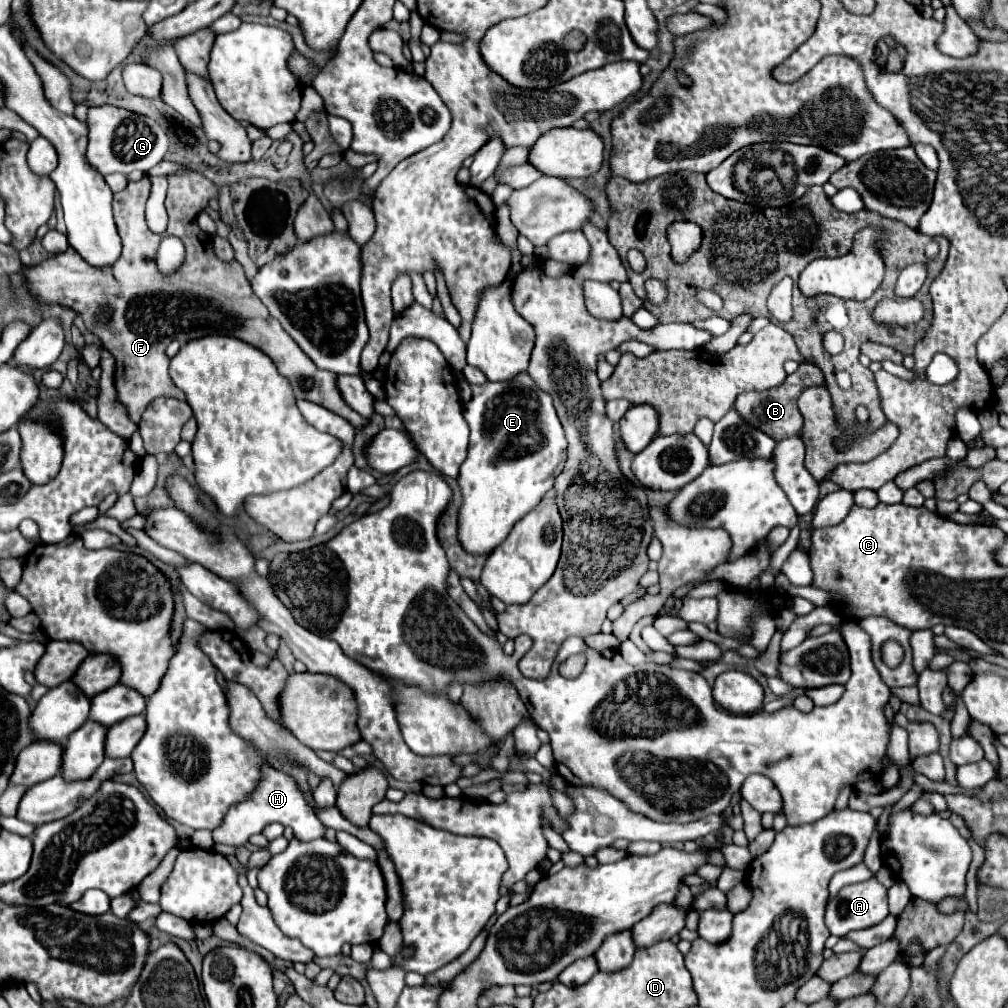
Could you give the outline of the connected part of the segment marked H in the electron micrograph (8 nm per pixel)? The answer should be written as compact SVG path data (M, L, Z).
M272 767L264 769L264 779L258 783L258 789L252 793L252 797L244 803L232 805L230 811L226 813L222 825L218 829L214 829L214 841L216 843L224 843L224 845L246 845L248 839L256 833L262 833L262 829L268 823L282 823L282 825L290 825L294 829L294 837L302 839L302 841L312 841L318 837L324 837L324 825L318 821L318 817L312 813L312 809L306 805L302 793L298 791L296 783L292 777L274 771Z

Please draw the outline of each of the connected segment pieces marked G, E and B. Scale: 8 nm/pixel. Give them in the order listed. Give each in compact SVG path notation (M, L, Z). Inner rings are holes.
M100 105L100 107L90 107L88 111L88 161L102 173L132 173L134 169L140 169L146 173L154 165L158 165L170 145L168 133L156 123L154 119L130 113L128 109L116 107L116 105ZM118 149L118 155L116 155Z
M520 373L506 383L470 385L472 399L464 405L464 419L470 425L468 457L460 467L458 487L462 493L462 507L458 509L458 541L470 555L490 555L510 533L514 523L532 511L542 497L554 487L554 477L566 463L568 441L552 405L552 397L542 393L528 373Z
M800 365L792 375L786 377L786 381L782 383L782 387L774 387L774 389L766 389L766 391L750 391L750 393L740 393L734 409L756 429L764 431L766 435L770 435L774 441L782 441L792 437L794 433L798 433L798 429L802 429L802 415L796 409L796 399L798 395L804 391L804 387L808 385L820 385L824 383L824 375L816 365Z

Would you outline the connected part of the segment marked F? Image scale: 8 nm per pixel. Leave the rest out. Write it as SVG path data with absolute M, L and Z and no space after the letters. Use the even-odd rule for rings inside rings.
M192 169L182 175L170 175L168 183L170 185L166 195L166 209L170 223L162 235L150 233L148 225L144 225L144 203L148 199L148 191L138 191L138 185L134 189L132 185L128 185L124 191L114 195L114 221L118 227L118 235L122 237L124 249L122 257L112 267L94 269L86 265L78 251L70 247L68 251L44 259L34 267L20 269L20 275L26 281L26 289L36 301L74 309L84 319L84 325L100 337L102 347L112 353L112 357L116 359L116 399L126 407L128 417L138 423L148 403L156 397L174 397L180 401L186 399L184 393L172 383L168 373L170 361L164 351L170 341L176 339L180 343L188 343L198 337L220 333L238 337L268 353L276 367L280 367L280 375L290 381L296 399L318 403L328 411L342 415L346 421L352 423L354 429L366 427L368 419L354 413L354 409L350 409L342 399L336 387L338 375L318 369L310 361L310 357L306 357L306 353L302 353L302 349L294 345L294 339L286 331L282 331L278 321L270 317L262 301L254 297L250 283L244 277L242 265L238 261L222 263L214 257L212 239L204 235L194 221L198 213L208 205L210 197L218 197L218 187ZM132 229L140 229L142 237L132 239ZM170 235L180 237L184 241L186 263L172 279L164 279L156 269L154 255L160 241ZM102 305L112 307L112 321L106 325L94 321L94 315L100 311Z

